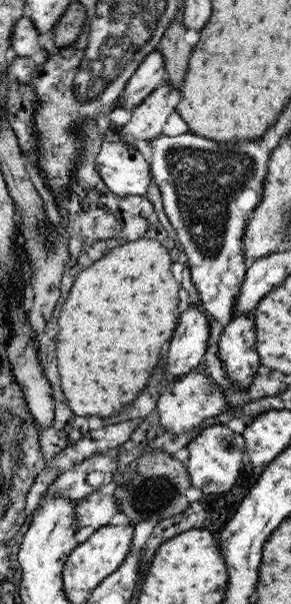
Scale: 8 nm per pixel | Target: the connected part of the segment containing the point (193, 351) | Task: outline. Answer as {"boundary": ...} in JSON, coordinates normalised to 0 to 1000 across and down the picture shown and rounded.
{"boundary":[[[646,505],[591,560],[564,639],[701,603],[722,561],[722,535],[680,505]]]}

